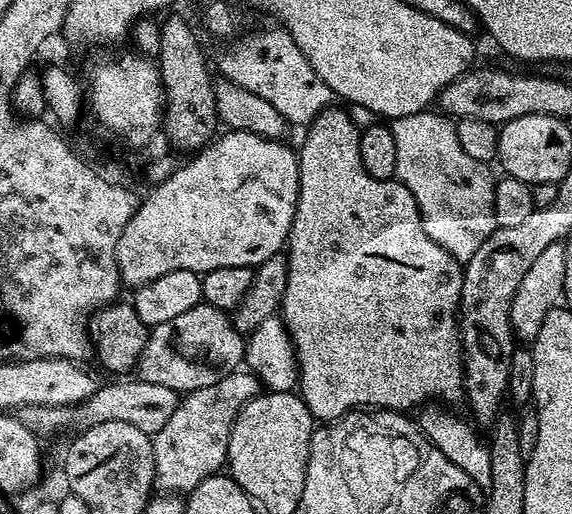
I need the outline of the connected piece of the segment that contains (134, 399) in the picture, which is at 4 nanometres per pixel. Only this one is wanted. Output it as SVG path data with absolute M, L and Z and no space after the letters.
M116 378L112 381L113 384L103 383L89 400L80 404L30 405L19 409L18 415L23 424L40 438L51 432L60 432L63 428L83 430L102 422L130 422L130 426L138 426L138 430L153 437L158 430L162 430L162 426L166 426L166 422L170 422L170 414L174 414L182 399L181 393L170 390L170 386L154 386L154 382L139 378Z

